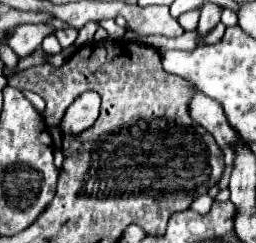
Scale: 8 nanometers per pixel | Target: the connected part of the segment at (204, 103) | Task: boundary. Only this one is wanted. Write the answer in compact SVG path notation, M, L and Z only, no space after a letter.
M194 89L192 99L188 103L188 111L190 111L190 117L200 127L204 127L222 149L230 147L230 139L234 139L236 131L228 125L226 115L222 111L222 105L218 101L214 101L208 95L204 95L202 91Z

